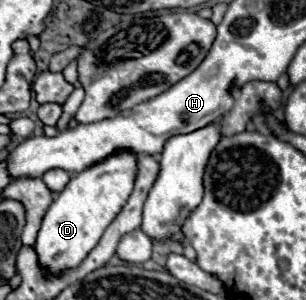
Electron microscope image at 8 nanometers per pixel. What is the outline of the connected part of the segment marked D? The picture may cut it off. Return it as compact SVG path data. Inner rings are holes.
M118 150L90 168L74 174L66 188L56 194L42 220L42 228L34 246L40 258L40 266L48 268L50 272L62 272L64 268L74 268L80 264L126 204L134 190L136 176L138 154L132 150Z

